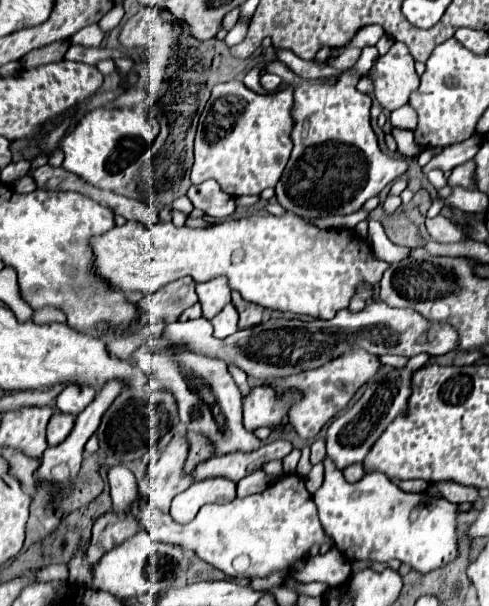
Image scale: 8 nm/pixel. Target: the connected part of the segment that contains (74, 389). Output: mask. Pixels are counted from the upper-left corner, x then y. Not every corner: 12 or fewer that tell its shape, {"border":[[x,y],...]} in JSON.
{"border":[[68,386],[58,394],[62,412],[78,416],[94,398],[88,386]]}

